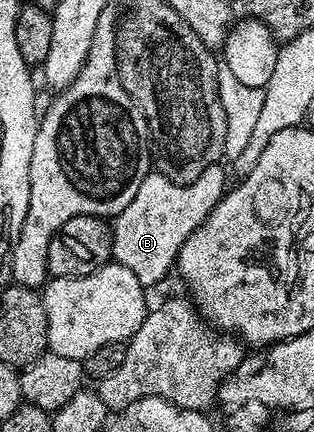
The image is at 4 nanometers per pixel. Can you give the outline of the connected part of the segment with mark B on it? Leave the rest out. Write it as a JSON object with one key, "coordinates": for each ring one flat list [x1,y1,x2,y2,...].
{"coordinates":[[220,164,208,165,191,183,180,185,162,173,150,171,139,183,135,199,112,218,113,256,116,264,127,267,146,287,157,285,174,268,179,251,194,229,220,203,227,192]]}

